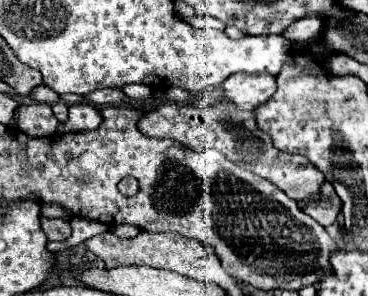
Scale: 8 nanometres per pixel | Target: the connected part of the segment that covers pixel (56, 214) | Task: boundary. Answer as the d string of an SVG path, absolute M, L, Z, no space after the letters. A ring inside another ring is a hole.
M55 203L42 204L40 211L41 214L47 218L61 218L65 220L69 219L66 209L59 204Z

